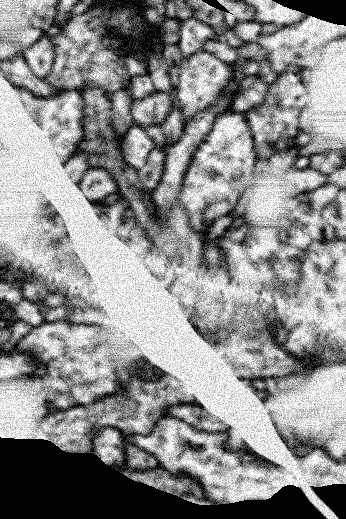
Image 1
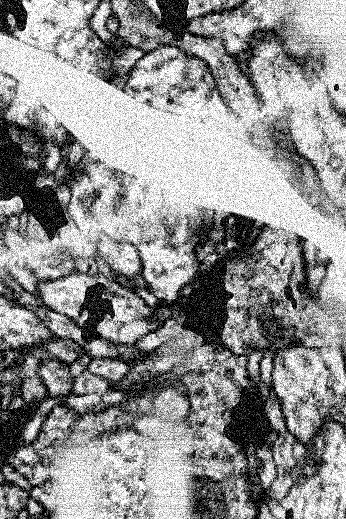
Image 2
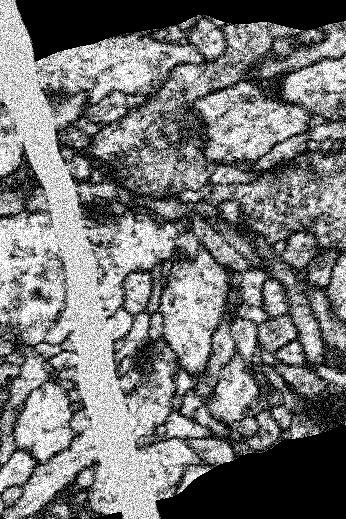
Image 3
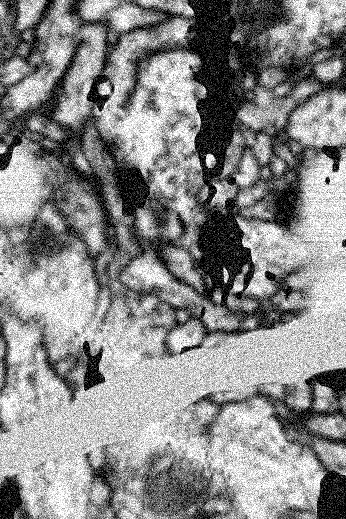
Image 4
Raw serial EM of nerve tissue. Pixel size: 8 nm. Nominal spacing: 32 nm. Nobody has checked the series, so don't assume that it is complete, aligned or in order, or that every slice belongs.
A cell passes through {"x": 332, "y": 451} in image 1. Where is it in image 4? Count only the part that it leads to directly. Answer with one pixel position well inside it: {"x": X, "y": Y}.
{"x": 11, "y": 72}

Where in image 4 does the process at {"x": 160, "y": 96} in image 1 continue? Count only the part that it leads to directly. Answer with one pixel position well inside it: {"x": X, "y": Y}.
{"x": 297, "y": 392}

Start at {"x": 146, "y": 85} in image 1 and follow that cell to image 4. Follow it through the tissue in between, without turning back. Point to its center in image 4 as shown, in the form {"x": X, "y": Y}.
{"x": 324, "y": 399}

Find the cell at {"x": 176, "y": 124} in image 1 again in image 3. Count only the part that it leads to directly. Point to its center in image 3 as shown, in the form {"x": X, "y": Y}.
{"x": 244, "y": 334}

